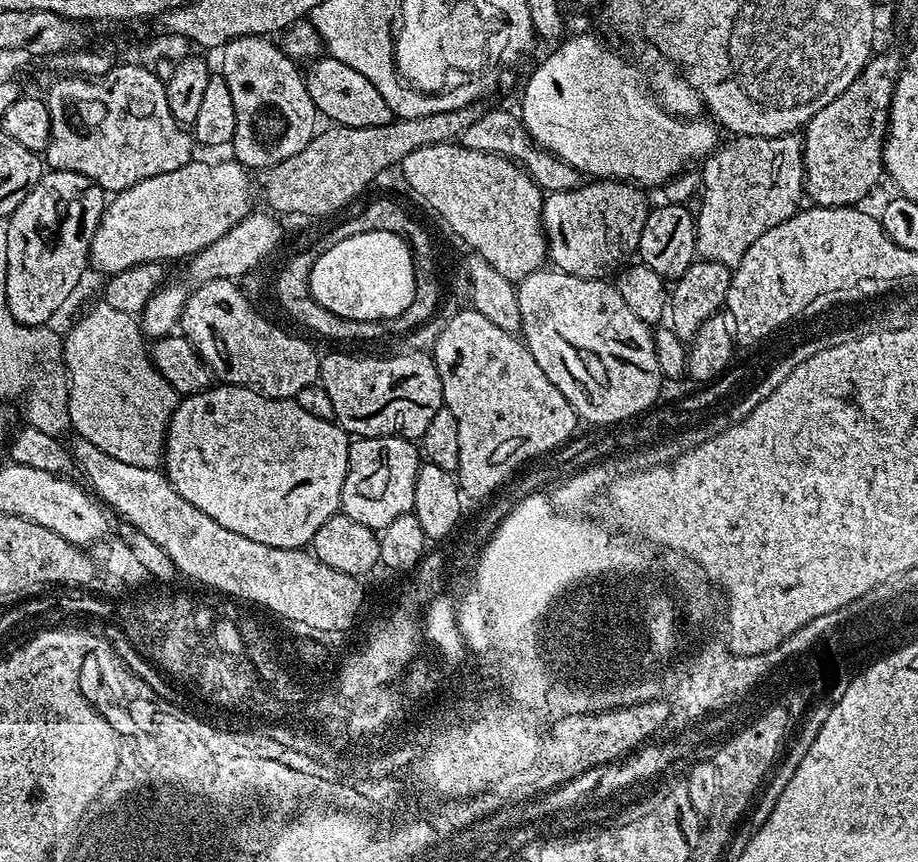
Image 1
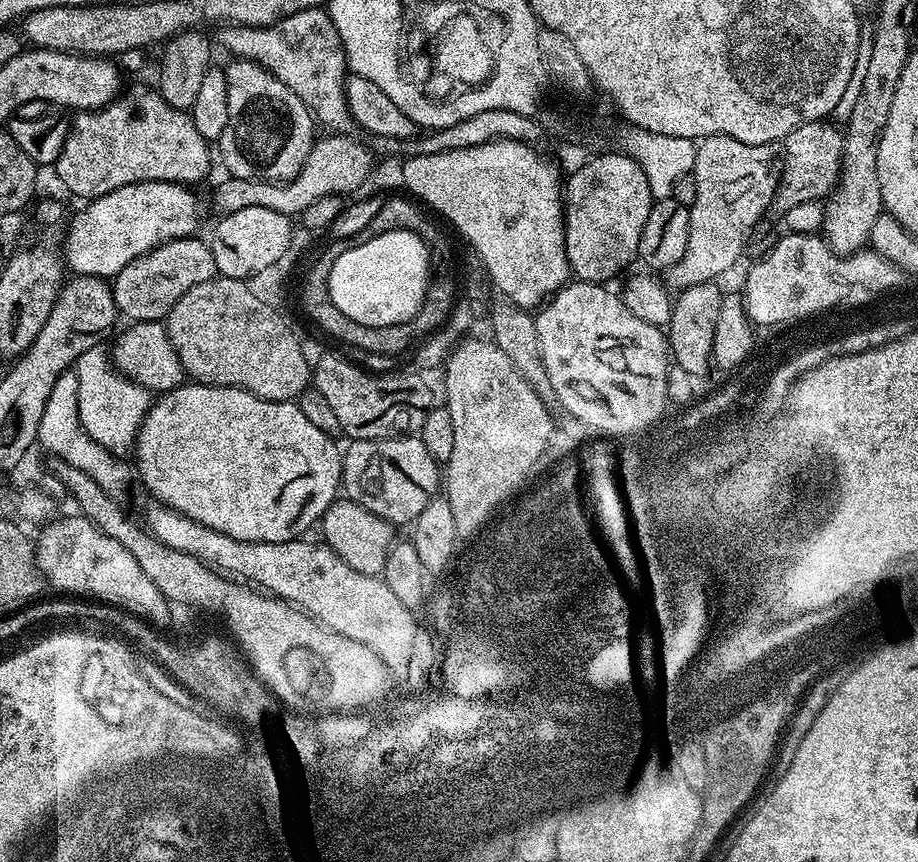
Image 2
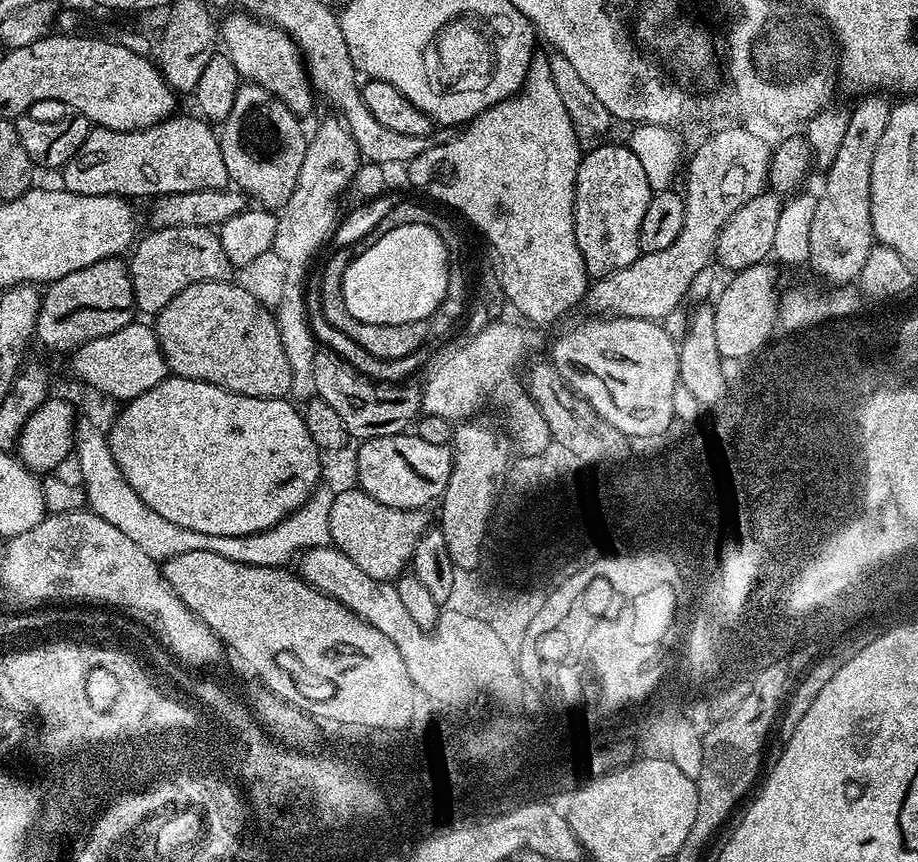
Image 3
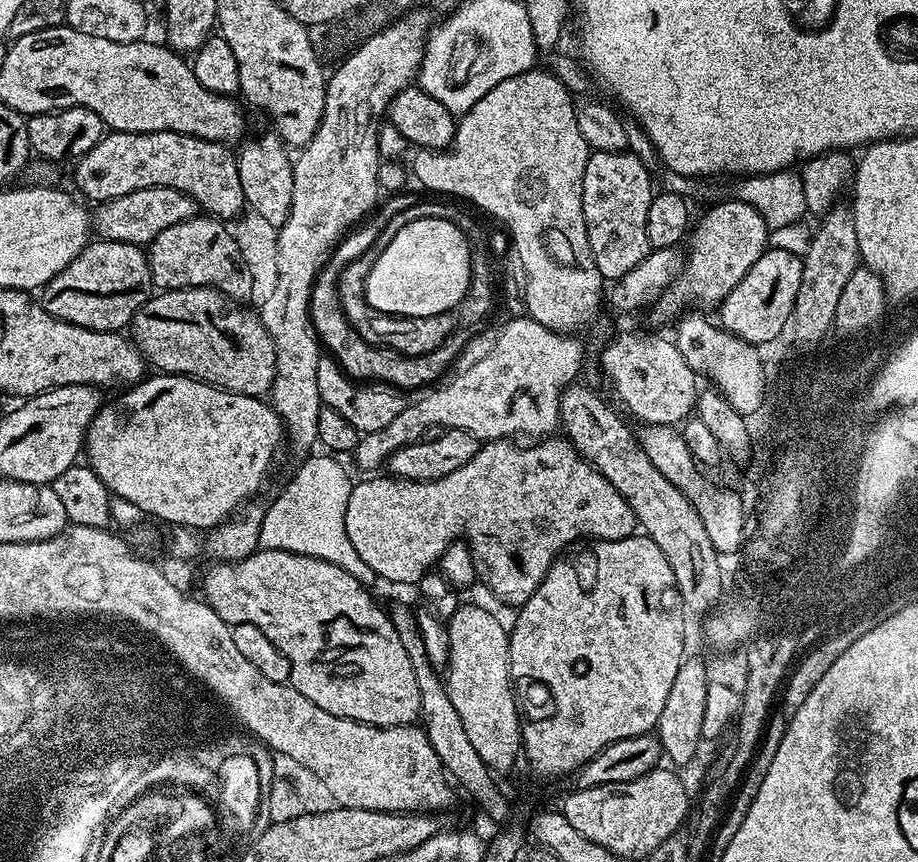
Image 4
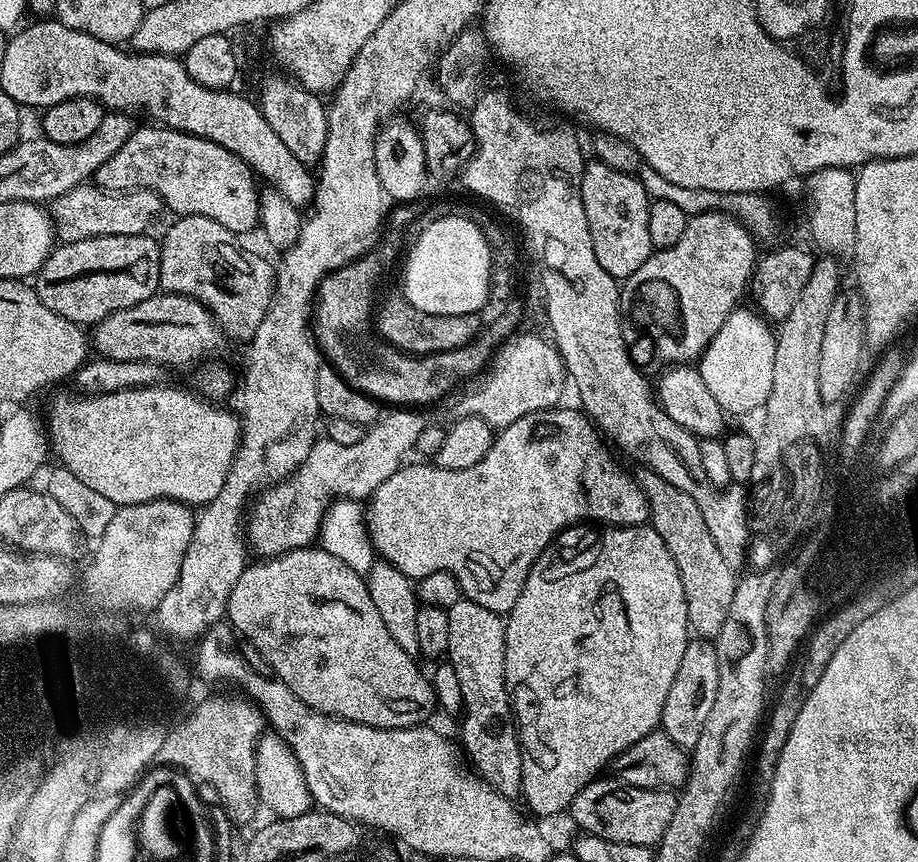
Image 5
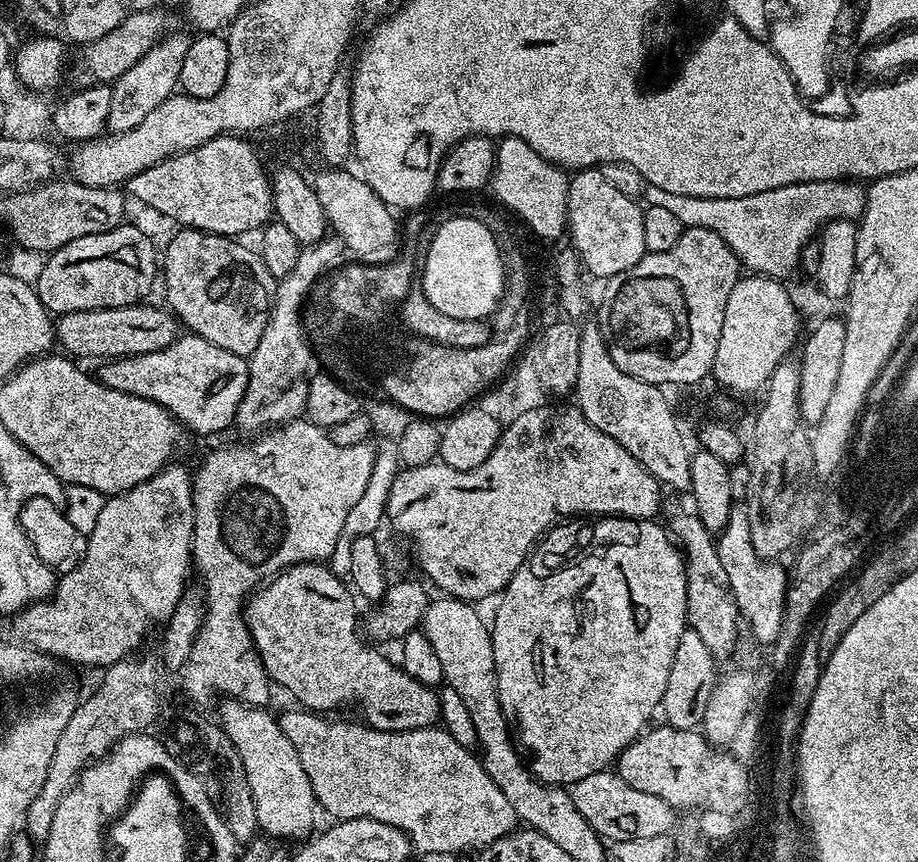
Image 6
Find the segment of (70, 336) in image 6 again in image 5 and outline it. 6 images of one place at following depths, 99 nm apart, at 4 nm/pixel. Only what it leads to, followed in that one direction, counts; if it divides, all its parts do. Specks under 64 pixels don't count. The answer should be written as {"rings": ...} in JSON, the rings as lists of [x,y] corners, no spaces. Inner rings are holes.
{"rings":[[[164,292],[138,302],[126,310],[110,314],[90,332],[90,344],[106,360],[154,362],[165,370],[199,365],[222,341],[222,333],[212,313],[197,300],[175,292]]]}

